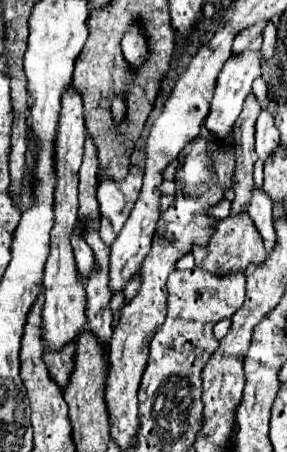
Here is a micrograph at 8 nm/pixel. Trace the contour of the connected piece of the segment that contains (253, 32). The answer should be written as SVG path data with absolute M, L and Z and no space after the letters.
M264 22L264 24L254 24L254 26L244 28L244 30L234 38L232 52L234 52L234 54L240 54L240 52L244 52L244 50L260 50L264 26L266 26L266 22Z

